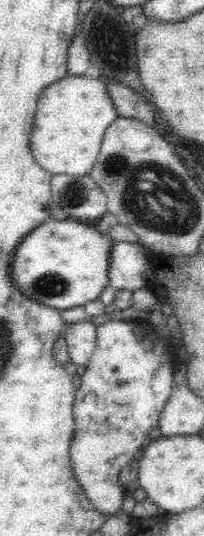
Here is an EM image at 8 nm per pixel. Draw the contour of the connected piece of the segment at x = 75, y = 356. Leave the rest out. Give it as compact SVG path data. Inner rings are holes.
M87 320L72 324L64 333L68 344L69 359L75 365L86 365L96 347L97 326Z

